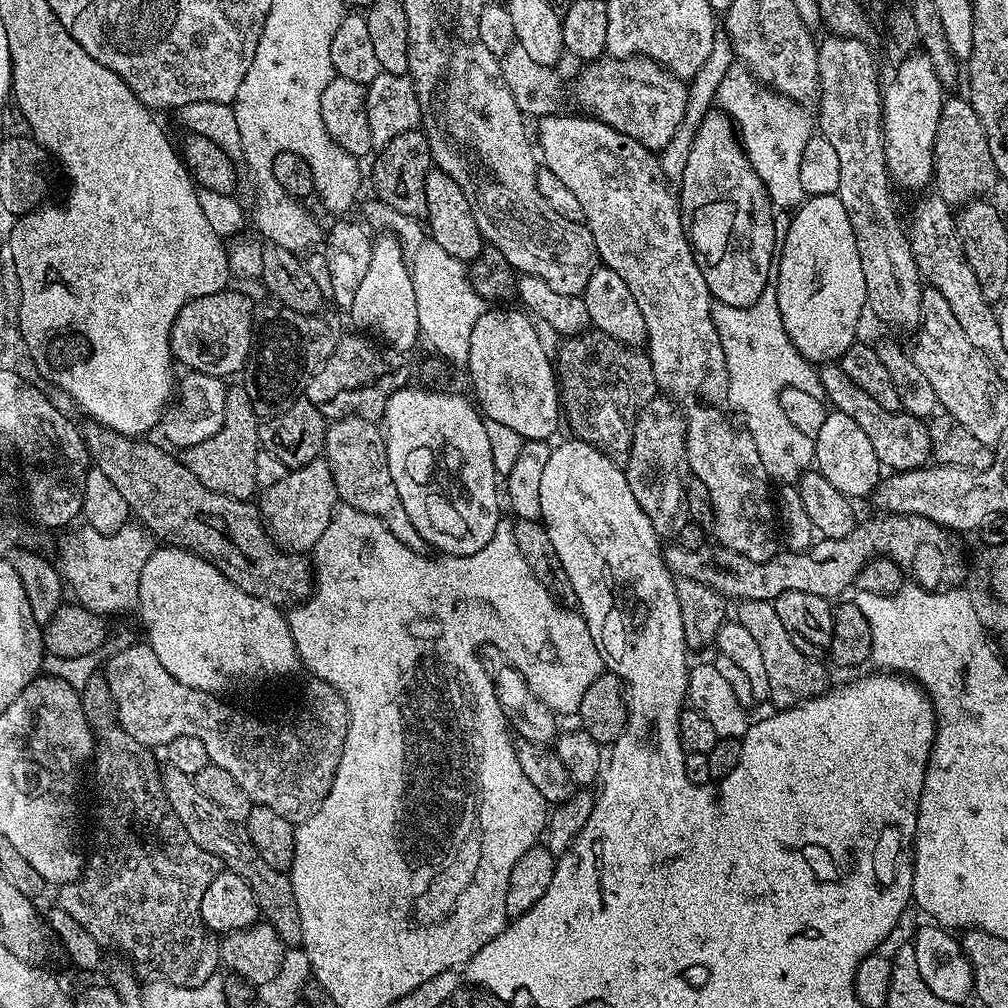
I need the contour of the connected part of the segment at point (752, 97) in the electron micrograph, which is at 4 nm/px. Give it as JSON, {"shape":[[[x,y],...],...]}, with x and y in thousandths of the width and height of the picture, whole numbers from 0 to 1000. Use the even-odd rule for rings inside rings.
{"shape":[[[737,65],[724,68],[715,77],[710,91],[714,95],[726,94],[726,100],[720,104],[721,110],[728,113],[729,126],[736,127],[736,146],[751,173],[760,177],[762,195],[781,208],[793,206],[800,197],[796,188],[796,149],[800,149],[800,141],[804,141],[808,133],[808,119],[802,116],[803,108],[755,83]]]}

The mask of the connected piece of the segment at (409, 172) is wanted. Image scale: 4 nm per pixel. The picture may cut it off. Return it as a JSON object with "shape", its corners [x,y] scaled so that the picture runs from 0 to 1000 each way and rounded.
{"shape":[[[410,129],[395,133],[395,137],[380,144],[372,155],[373,160],[369,163],[369,183],[373,186],[373,194],[378,198],[378,203],[391,207],[395,212],[403,212],[407,216],[420,219],[425,212],[423,177],[431,167],[429,150],[420,130]]]}

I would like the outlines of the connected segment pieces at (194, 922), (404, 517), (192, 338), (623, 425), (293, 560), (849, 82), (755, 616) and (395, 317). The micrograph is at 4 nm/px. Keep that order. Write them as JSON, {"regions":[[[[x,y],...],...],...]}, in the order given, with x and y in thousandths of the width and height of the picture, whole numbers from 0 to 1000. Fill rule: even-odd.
{"regions":[[[[88,670],[83,682],[78,684],[79,695],[81,696],[81,704],[85,708],[93,727],[93,759],[95,758],[95,774],[99,779],[95,782],[95,810],[99,813],[99,818],[95,821],[95,830],[91,833],[91,846],[86,846],[85,856],[82,858],[79,870],[75,872],[77,879],[69,880],[69,907],[73,907],[73,911],[77,915],[83,915],[83,920],[89,925],[93,932],[100,938],[106,937],[116,937],[121,943],[127,944],[127,948],[139,960],[148,960],[160,972],[166,972],[167,975],[177,978],[178,980],[195,980],[200,978],[200,974],[204,974],[202,969],[202,942],[210,940],[213,934],[207,918],[200,911],[198,904],[200,903],[200,887],[204,887],[204,879],[208,879],[208,875],[212,875],[212,871],[218,864],[220,858],[218,853],[210,846],[200,843],[200,839],[196,839],[191,835],[185,823],[181,820],[171,806],[171,801],[167,798],[166,791],[163,790],[161,779],[161,768],[157,763],[155,765],[155,754],[151,751],[152,743],[145,738],[139,738],[133,732],[129,732],[129,728],[125,728],[125,724],[121,724],[121,720],[115,715],[115,697],[109,688],[109,681],[103,676],[102,670]]],[[[338,413],[325,421],[325,430],[321,432],[320,455],[325,457],[325,467],[333,483],[333,491],[338,501],[359,506],[363,510],[371,510],[389,527],[397,538],[414,546],[422,543],[421,535],[415,530],[411,518],[407,518],[407,510],[403,510],[403,502],[395,494],[395,482],[391,482],[391,474],[385,465],[381,431],[376,420],[358,413]]],[[[230,289],[197,294],[177,308],[169,327],[169,347],[176,362],[184,361],[187,369],[199,369],[219,375],[243,368],[250,346],[252,298]]],[[[580,327],[573,333],[563,334],[555,342],[556,357],[551,358],[550,364],[554,370],[554,384],[558,398],[558,409],[562,414],[562,421],[568,425],[574,436],[583,440],[590,440],[593,444],[608,446],[615,443],[622,445],[627,432],[627,423],[631,410],[636,409],[653,392],[651,376],[647,360],[642,348],[634,344],[618,341],[609,335],[605,335],[600,329]]],[[[94,419],[82,422],[81,432],[90,459],[97,466],[101,466],[101,470],[105,470],[109,478],[113,478],[113,483],[121,489],[121,494],[125,494],[128,509],[156,537],[159,535],[164,541],[183,544],[187,548],[196,550],[201,556],[207,556],[220,570],[232,577],[232,581],[269,599],[293,601],[310,590],[312,567],[307,557],[301,551],[283,550],[272,543],[253,499],[224,494],[224,490],[204,486],[204,482],[200,482],[200,478],[196,478],[196,474],[192,474],[192,470],[188,470],[188,466],[185,466],[185,462],[176,453],[174,456],[170,452],[170,447],[162,448],[157,441],[150,440],[147,435],[122,433]]],[[[818,35],[818,40],[813,41],[810,53],[812,54],[812,77],[813,78],[813,93],[812,96],[812,104],[813,103],[813,119],[812,115],[812,127],[815,134],[822,139],[827,145],[827,149],[831,152],[832,162],[832,180],[829,193],[833,195],[835,204],[839,204],[839,212],[843,216],[843,224],[847,228],[847,240],[851,244],[851,256],[855,256],[855,276],[859,276],[859,299],[860,305],[869,309],[869,313],[873,317],[878,317],[881,321],[890,321],[893,325],[908,326],[913,320],[913,300],[915,289],[915,275],[911,264],[907,260],[907,252],[903,248],[903,240],[898,223],[893,223],[893,214],[889,211],[889,198],[885,195],[885,187],[887,188],[887,180],[881,174],[881,162],[877,156],[877,128],[875,126],[875,116],[877,114],[877,105],[875,102],[875,82],[873,83],[873,75],[869,72],[869,60],[865,57],[865,52],[860,47],[858,41],[852,40],[850,36],[827,36]]],[[[736,595],[729,600],[728,613],[740,625],[744,625],[752,645],[756,645],[756,657],[760,660],[760,673],[764,677],[762,694],[770,697],[771,703],[787,702],[805,690],[813,690],[822,682],[821,667],[813,660],[814,656],[809,651],[796,649],[792,641],[780,629],[780,621],[772,613],[769,598],[764,595]]],[[[381,232],[370,239],[367,265],[363,273],[356,281],[352,289],[351,299],[345,307],[351,321],[356,328],[365,330],[384,340],[388,345],[400,349],[406,346],[417,335],[417,323],[415,308],[413,306],[413,295],[408,278],[408,267],[392,233]],[[381,336],[381,337],[380,337]]]]}

